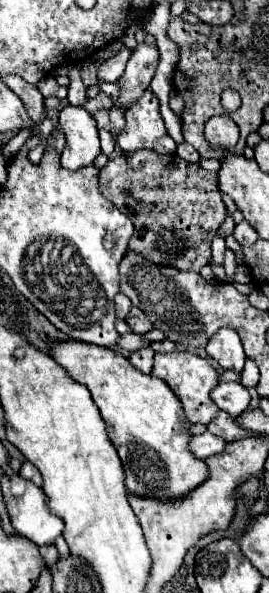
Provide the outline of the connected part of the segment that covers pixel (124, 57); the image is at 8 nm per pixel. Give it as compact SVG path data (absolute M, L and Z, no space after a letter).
M125 48L121 50L119 54L115 54L113 58L109 58L105 62L105 66L101 66L101 70L97 72L97 82L117 82L121 76L123 76L123 70L125 70L125 64L131 56L131 50Z

